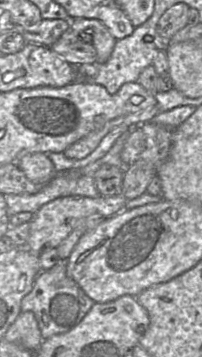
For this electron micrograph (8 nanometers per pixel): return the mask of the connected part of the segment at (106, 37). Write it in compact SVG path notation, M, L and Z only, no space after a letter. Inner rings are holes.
M75 18L70 21L70 29L79 32L82 39L82 31L92 35L91 44L97 52L96 64L102 65L110 58L117 39L109 29L97 19Z

